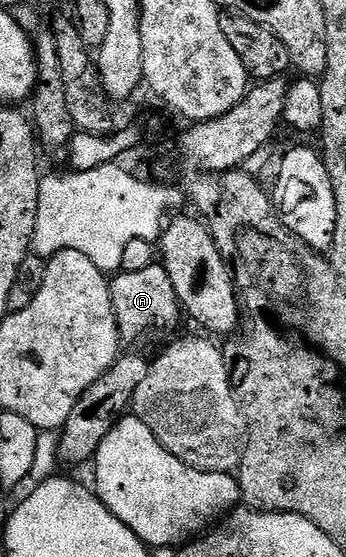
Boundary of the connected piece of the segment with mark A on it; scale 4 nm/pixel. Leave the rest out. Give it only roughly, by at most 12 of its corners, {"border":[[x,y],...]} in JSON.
{"border":[[163,264],[110,281],[120,340],[182,318]]}

